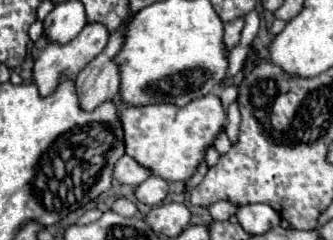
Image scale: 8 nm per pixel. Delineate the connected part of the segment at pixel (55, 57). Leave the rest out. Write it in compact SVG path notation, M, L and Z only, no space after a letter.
M92 22L92 24L86 24L86 26L82 28L82 32L80 32L74 40L70 40L70 42L66 42L66 44L50 42L50 44L40 52L40 56L38 56L36 64L34 64L34 82L38 84L40 94L42 94L42 96L52 94L62 80L74 78L92 58L96 58L96 56L106 48L106 44L108 44L108 40L106 40L106 30L108 30L108 28L106 28L104 24Z

